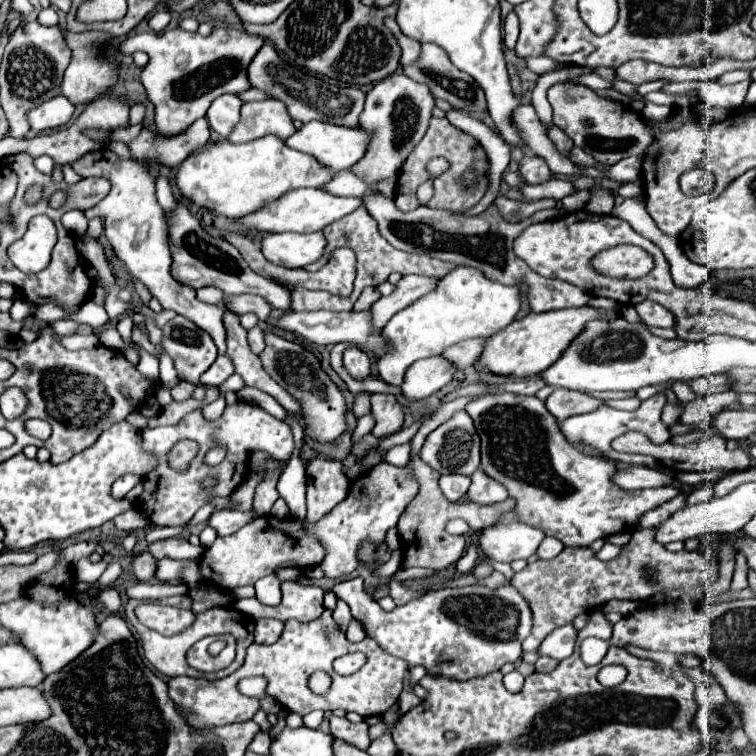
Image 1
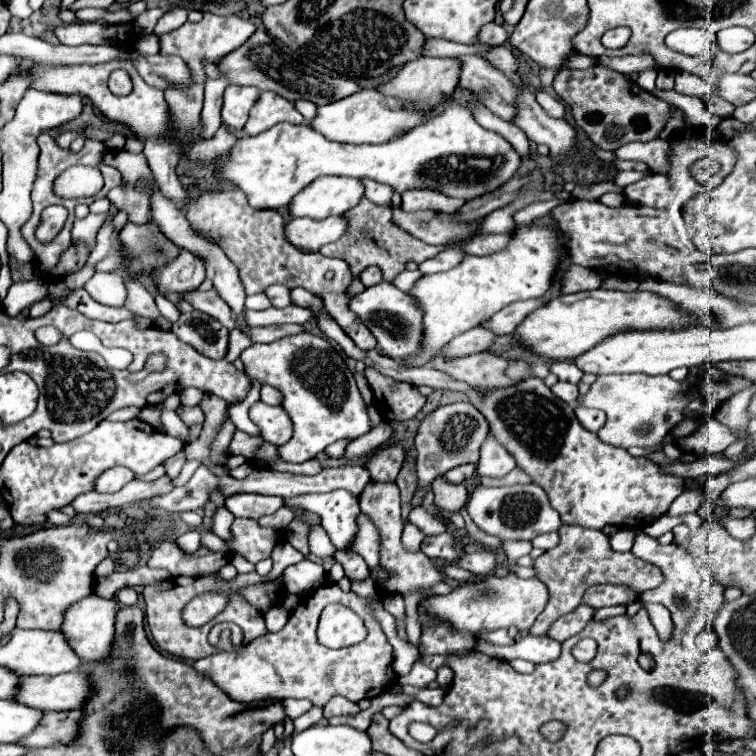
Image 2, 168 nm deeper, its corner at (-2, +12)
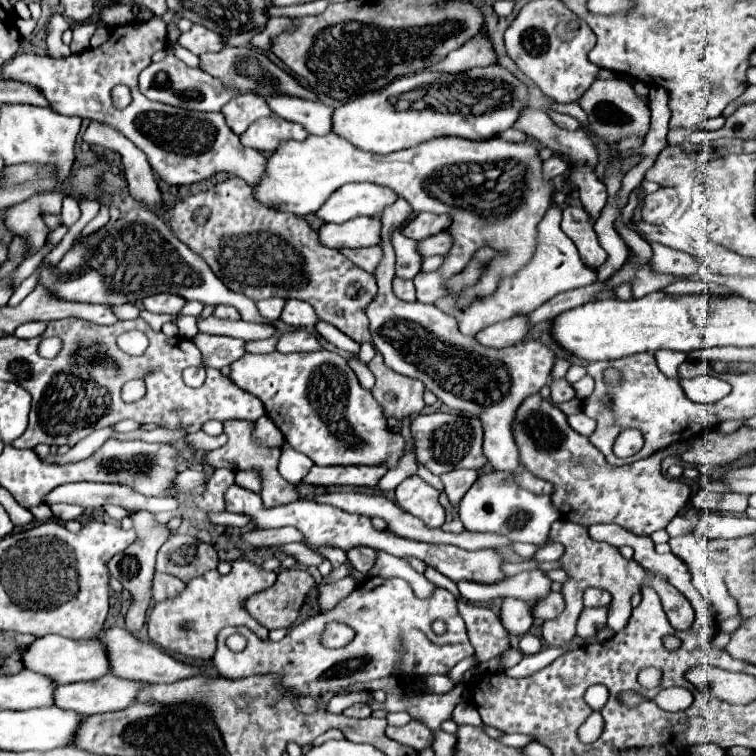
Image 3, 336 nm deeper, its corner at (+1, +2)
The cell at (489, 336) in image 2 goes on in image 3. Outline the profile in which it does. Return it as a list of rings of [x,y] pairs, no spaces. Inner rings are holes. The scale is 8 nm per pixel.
[[[519,316],[487,326],[485,330],[475,334],[475,340],[485,348],[505,348],[517,344],[527,334],[527,330],[527,316]]]

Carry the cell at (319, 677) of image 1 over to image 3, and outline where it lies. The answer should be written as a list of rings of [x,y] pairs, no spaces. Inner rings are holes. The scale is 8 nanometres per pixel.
[[[353,704],[353,706],[345,708],[343,714],[349,716],[349,718],[365,718],[365,716],[371,714],[371,708],[367,704]]]

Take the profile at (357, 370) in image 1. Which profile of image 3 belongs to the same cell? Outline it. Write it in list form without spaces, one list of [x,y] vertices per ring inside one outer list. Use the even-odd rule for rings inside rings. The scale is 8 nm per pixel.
[[[229,178],[227,182],[217,184],[207,192],[189,196],[187,200],[181,200],[173,208],[169,208],[169,218],[173,218],[171,228],[177,234],[177,238],[181,238],[191,250],[199,252],[199,256],[211,266],[211,270],[217,274],[217,278],[225,282],[229,290],[241,292],[247,298],[253,298],[255,302],[273,296],[279,298],[303,296],[303,300],[313,306],[319,320],[333,324],[359,344],[371,342],[371,334],[367,328],[369,320],[365,318],[365,306],[369,306],[369,302],[377,292],[375,278],[353,266],[339,250],[323,248],[317,242],[315,230],[311,230],[303,218],[261,206],[253,198],[253,188],[245,180]]]

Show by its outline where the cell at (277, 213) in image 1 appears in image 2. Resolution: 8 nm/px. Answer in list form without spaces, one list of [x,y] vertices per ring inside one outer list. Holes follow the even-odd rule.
[[[320,176],[306,186],[288,208],[292,216],[310,216],[320,220],[348,212],[360,202],[362,196],[364,184],[358,178]]]

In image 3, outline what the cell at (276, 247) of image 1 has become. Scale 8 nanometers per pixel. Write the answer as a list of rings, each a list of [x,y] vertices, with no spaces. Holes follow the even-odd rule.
[[[353,218],[343,224],[323,224],[317,228],[319,244],[327,248],[363,248],[379,244],[379,218]]]

